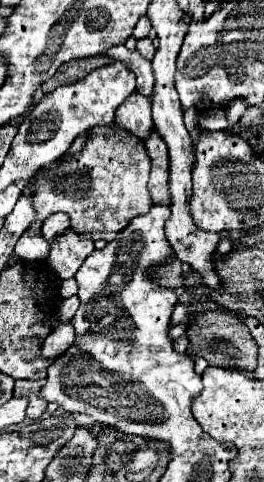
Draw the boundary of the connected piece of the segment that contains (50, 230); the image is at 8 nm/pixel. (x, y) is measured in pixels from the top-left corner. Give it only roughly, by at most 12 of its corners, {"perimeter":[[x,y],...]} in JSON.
{"perimeter":[[53,213],[41,227],[47,241],[69,229],[67,213]]}

